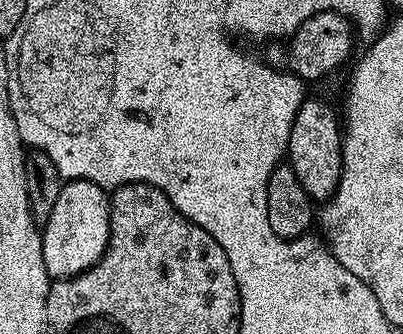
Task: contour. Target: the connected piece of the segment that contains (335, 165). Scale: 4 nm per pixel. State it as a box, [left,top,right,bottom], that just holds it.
[288,99,343,202]

